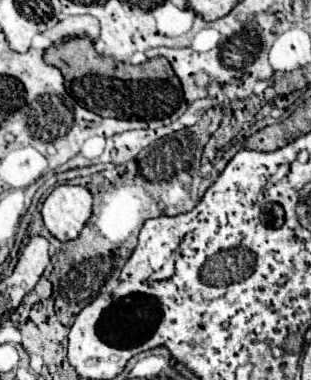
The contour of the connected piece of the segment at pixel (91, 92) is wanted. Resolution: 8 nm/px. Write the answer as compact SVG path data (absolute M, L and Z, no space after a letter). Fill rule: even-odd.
M77 36L65 40L57 46L57 56L67 64L65 72L65 88L67 92L83 104L87 110L109 116L109 118L139 118L139 120L153 120L153 118L167 118L183 100L181 82L171 70L171 64L163 58L151 58L145 64L131 66L123 62L115 62L113 58L101 56L95 52L93 42L87 36Z

